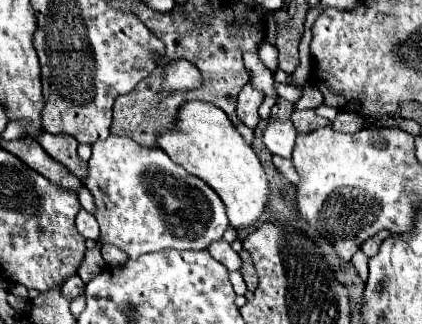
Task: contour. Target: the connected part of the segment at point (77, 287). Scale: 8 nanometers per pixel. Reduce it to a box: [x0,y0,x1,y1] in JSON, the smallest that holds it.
[61,275,85,299]

